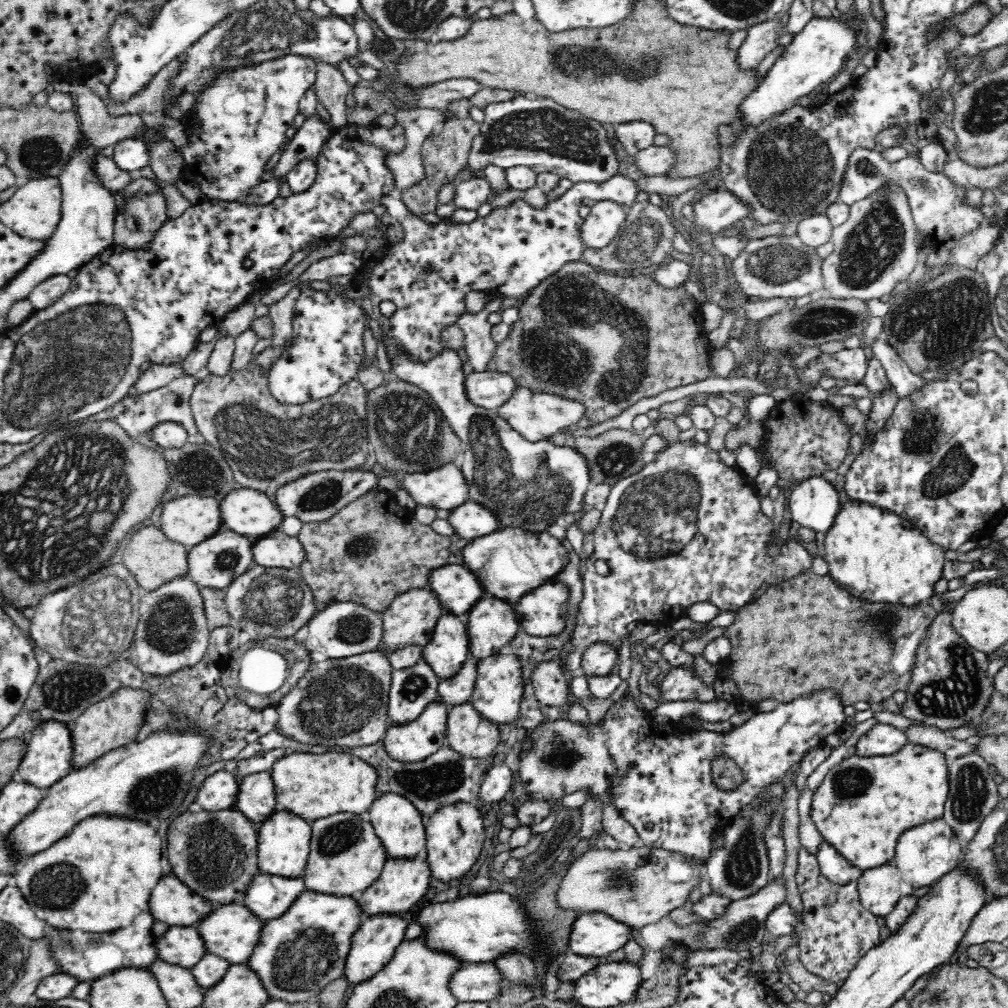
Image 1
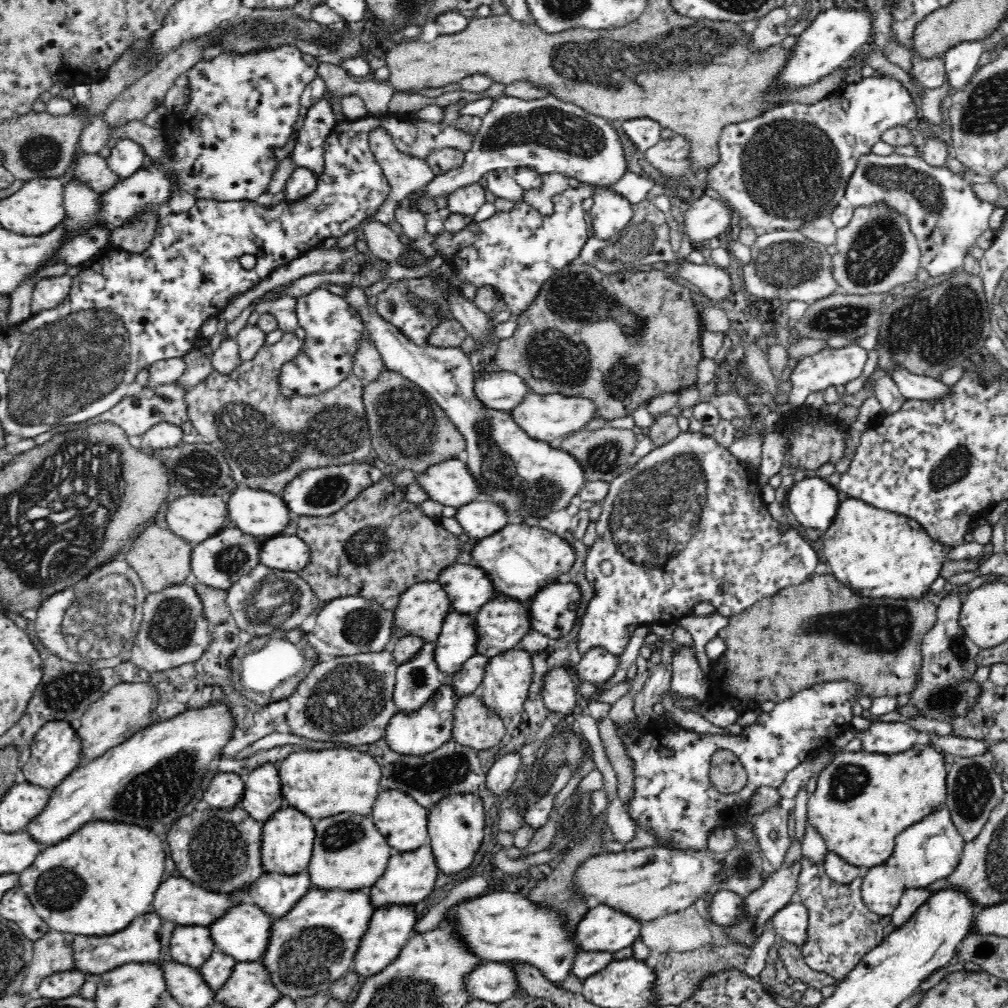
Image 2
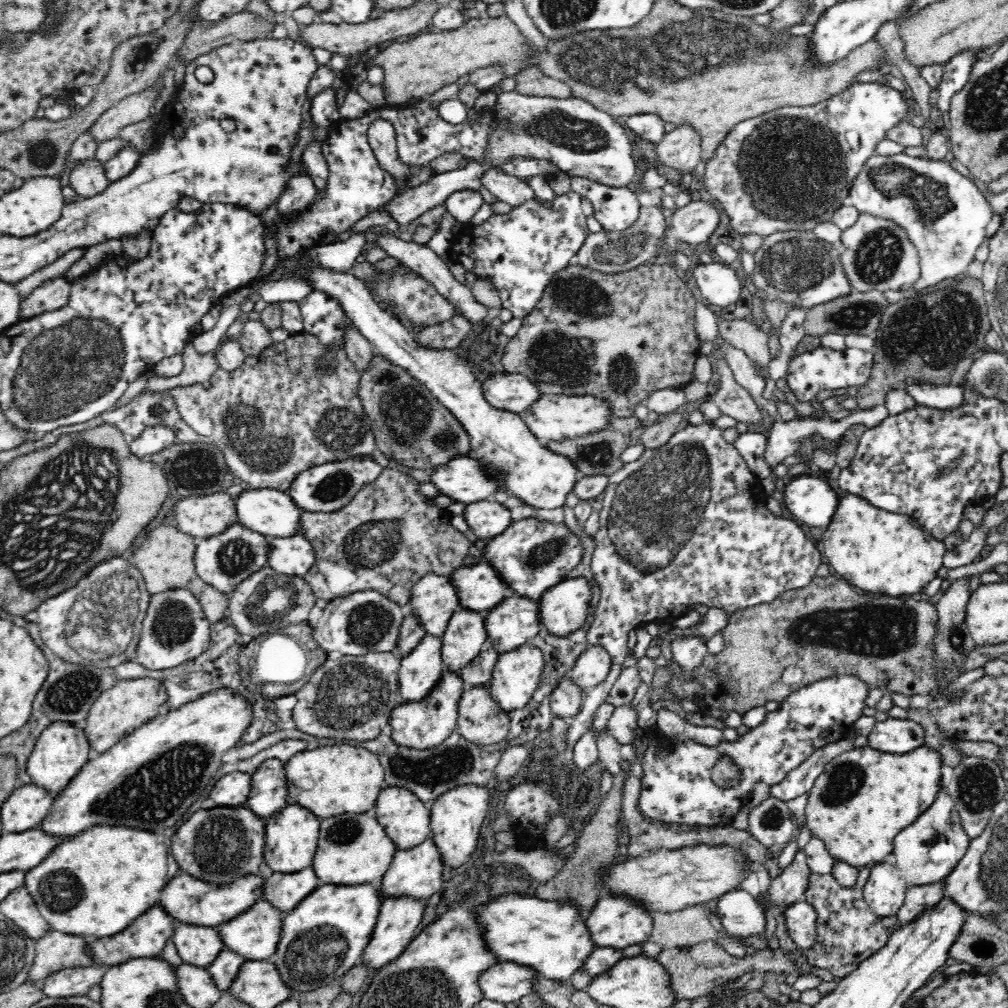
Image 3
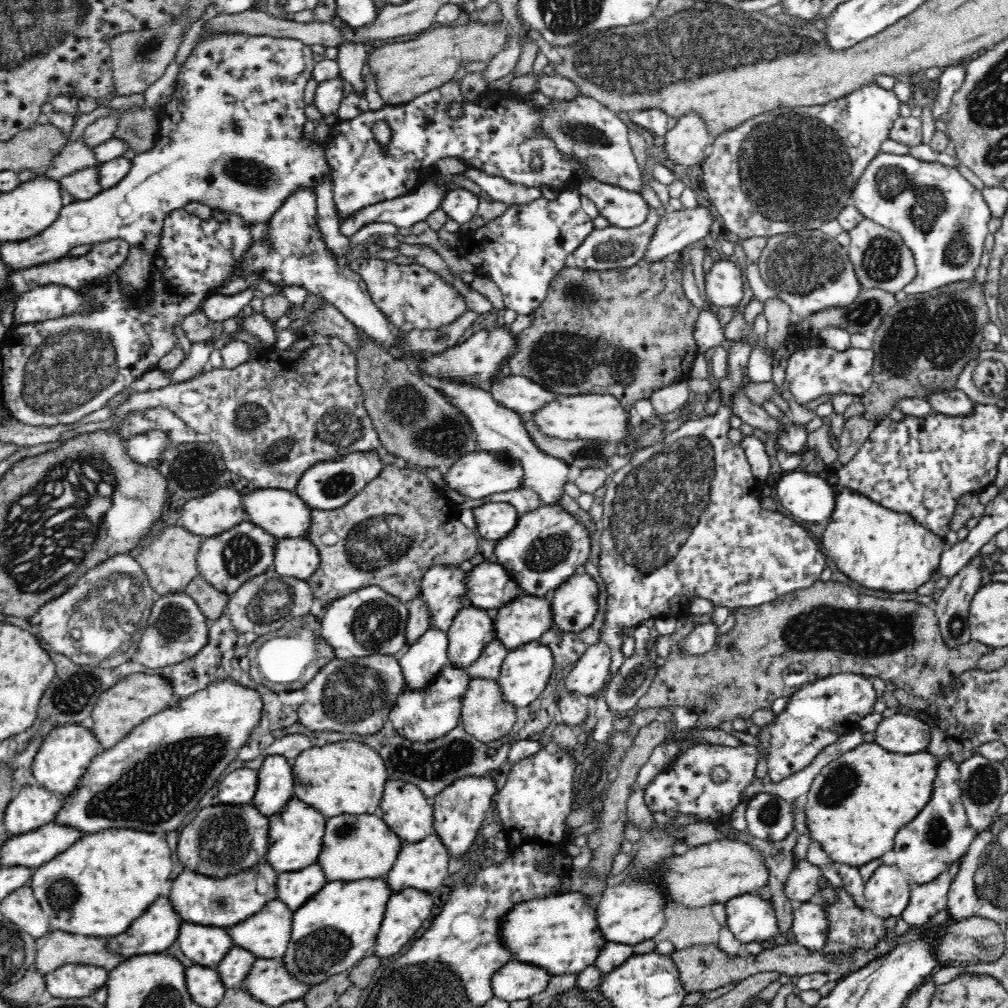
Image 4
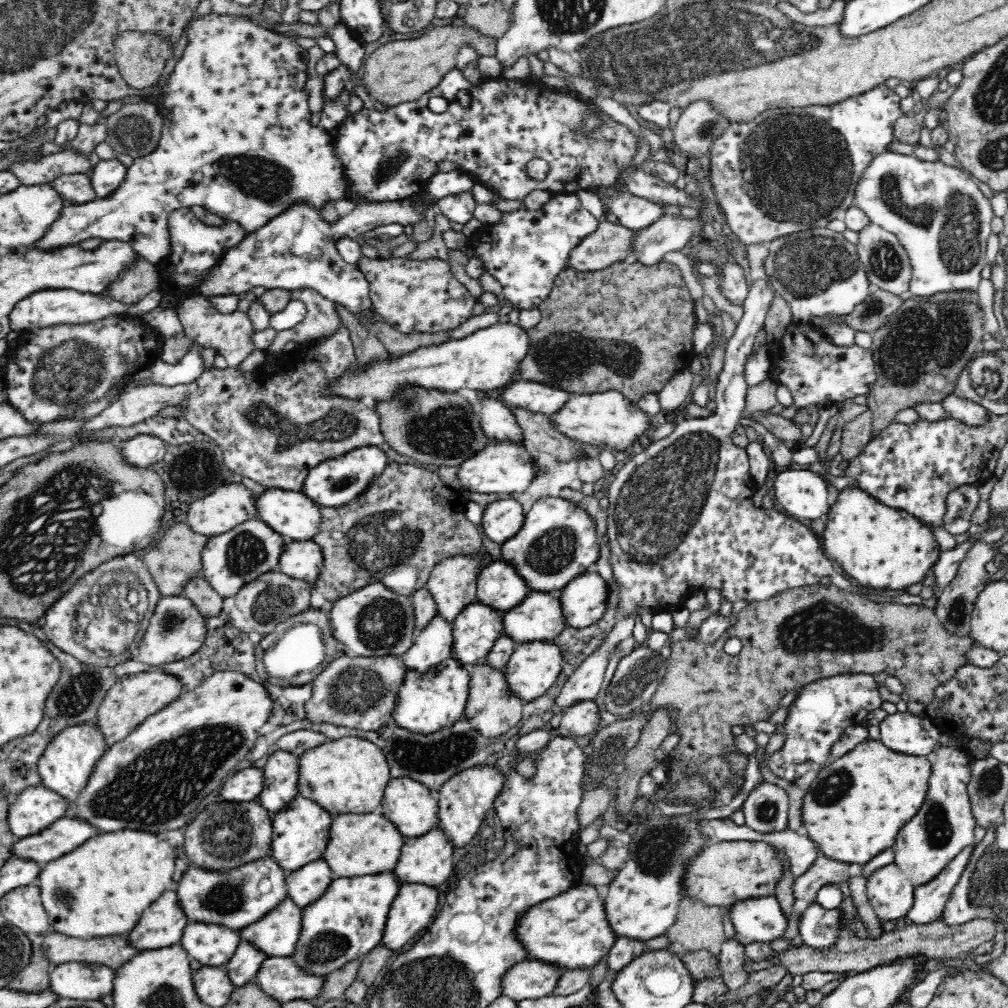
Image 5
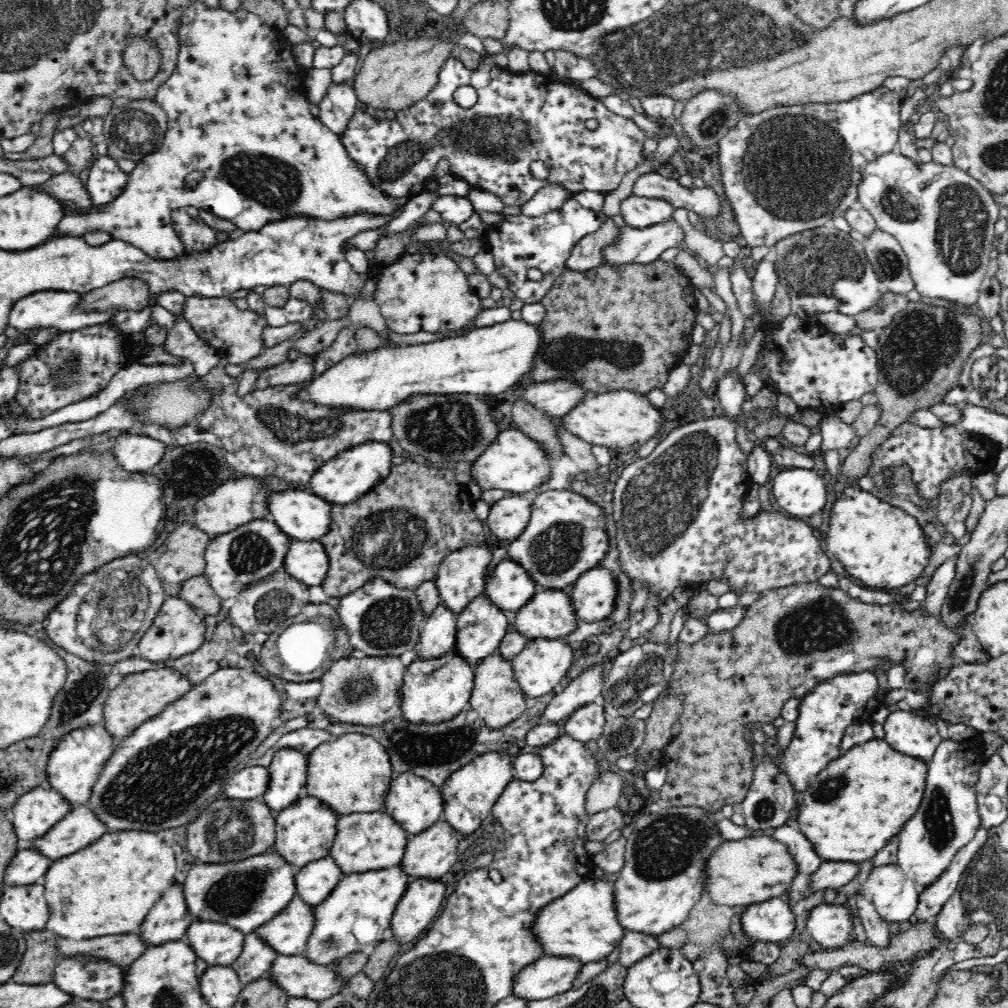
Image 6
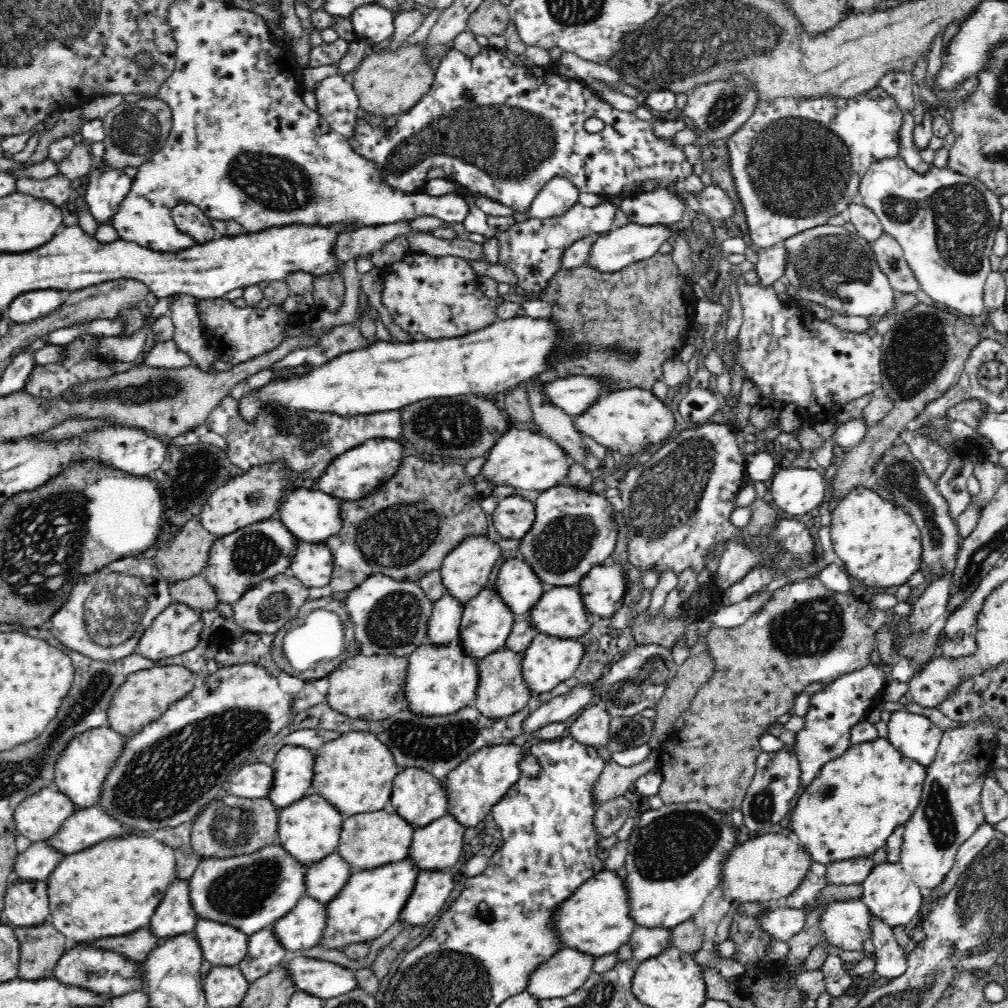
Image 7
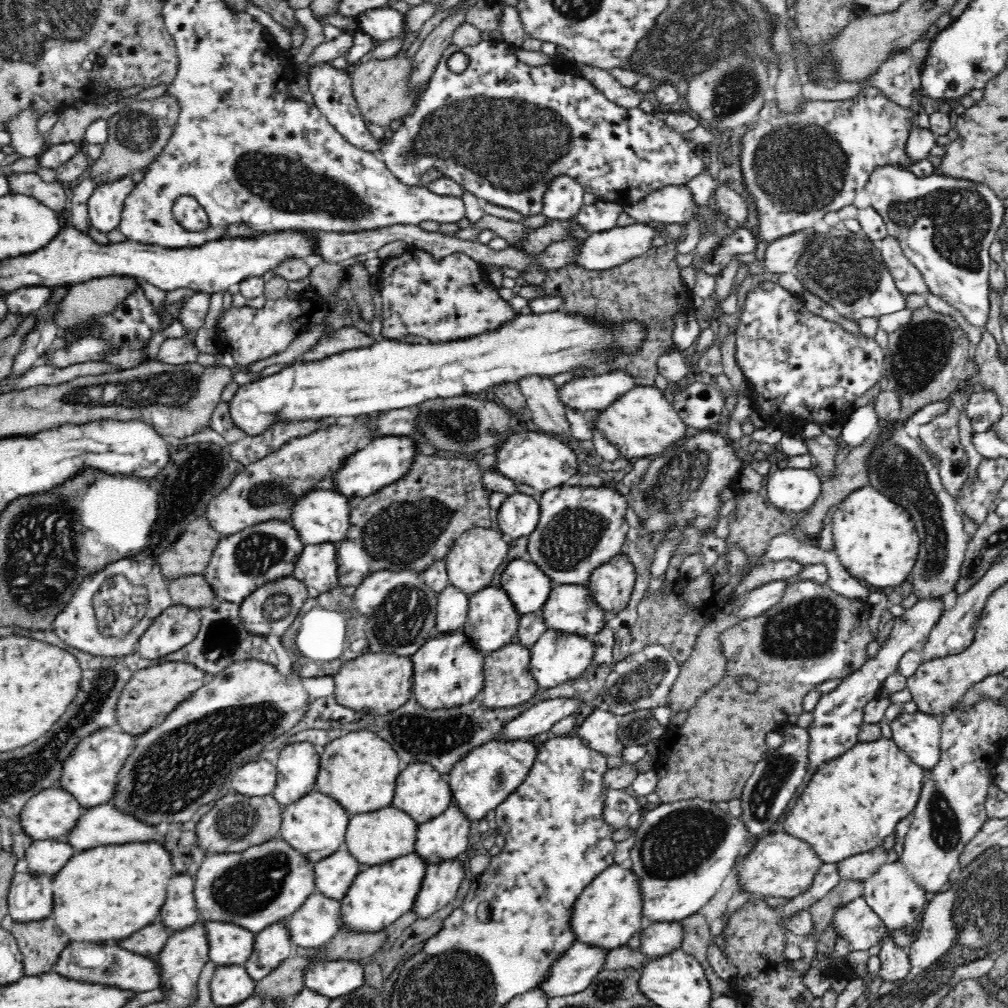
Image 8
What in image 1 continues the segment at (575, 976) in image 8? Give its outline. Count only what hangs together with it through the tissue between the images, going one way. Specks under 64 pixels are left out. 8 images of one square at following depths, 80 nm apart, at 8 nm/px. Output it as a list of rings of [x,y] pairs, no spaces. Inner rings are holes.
[[[494,962],[464,963],[451,987],[460,1002],[489,1002],[502,994],[508,980]]]

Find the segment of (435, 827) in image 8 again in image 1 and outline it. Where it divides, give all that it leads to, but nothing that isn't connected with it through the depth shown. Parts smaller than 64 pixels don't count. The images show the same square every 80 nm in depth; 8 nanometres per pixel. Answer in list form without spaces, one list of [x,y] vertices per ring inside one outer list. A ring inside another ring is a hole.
[[[426,851],[413,857],[392,857],[384,864],[380,878],[358,895],[360,904],[363,905],[364,916],[377,912],[404,913],[408,910],[415,910],[417,902],[423,899],[422,896],[428,892],[432,883],[434,883],[434,875],[432,875]]]

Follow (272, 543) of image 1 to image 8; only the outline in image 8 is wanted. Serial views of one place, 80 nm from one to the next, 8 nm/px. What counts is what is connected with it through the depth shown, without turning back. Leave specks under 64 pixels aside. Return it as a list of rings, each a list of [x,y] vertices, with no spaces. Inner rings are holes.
[[[325,542],[306,545],[293,576],[320,593],[339,587],[336,544]]]

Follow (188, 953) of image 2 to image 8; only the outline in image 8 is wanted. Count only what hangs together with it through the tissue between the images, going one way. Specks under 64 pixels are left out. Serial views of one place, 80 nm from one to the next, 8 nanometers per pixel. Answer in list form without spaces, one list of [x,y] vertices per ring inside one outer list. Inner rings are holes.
[[[206,921],[208,927],[210,960],[217,966],[244,965],[252,956],[256,933],[242,925]]]

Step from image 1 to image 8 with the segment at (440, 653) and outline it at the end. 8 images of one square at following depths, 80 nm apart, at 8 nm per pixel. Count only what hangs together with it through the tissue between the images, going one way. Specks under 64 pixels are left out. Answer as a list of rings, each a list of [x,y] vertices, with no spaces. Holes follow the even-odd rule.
[[[486,585],[471,595],[470,608],[462,628],[468,633],[468,638],[485,655],[500,650],[503,646],[510,644],[518,634],[521,615],[510,599],[508,591],[500,586]]]

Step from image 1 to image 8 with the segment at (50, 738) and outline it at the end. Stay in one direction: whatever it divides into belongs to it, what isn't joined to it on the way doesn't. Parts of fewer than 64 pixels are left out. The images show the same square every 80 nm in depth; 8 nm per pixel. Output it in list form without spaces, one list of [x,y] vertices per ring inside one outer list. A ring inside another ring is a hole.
[[[117,726],[104,728],[84,738],[72,756],[64,762],[60,786],[70,792],[81,806],[87,809],[100,807],[112,802],[120,788],[120,770],[124,768],[128,756],[136,748],[138,736],[122,732]]]

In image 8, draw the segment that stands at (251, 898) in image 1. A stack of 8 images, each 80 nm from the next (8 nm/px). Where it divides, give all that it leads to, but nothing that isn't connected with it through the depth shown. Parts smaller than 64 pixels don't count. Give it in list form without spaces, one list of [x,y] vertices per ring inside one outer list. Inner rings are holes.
[[[342,848],[332,856],[315,862],[316,892],[342,899],[364,868],[366,866],[363,866],[347,848]]]

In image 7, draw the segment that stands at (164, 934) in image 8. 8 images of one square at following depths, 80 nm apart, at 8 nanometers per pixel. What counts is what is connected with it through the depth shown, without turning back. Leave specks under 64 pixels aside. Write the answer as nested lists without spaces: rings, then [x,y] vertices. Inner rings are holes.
[[[144,928],[144,930],[138,930],[138,932],[134,932],[130,936],[124,936],[124,938],[98,940],[94,944],[104,946],[104,949],[112,949],[126,954],[130,959],[146,961],[152,950],[160,947],[163,942],[164,939],[156,936],[150,928]]]

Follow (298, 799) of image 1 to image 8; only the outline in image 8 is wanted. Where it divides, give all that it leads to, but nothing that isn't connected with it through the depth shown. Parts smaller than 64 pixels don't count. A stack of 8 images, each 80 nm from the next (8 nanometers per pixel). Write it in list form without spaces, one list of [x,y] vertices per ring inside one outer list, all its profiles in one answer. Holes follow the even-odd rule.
[[[350,732],[332,740],[320,753],[317,791],[338,800],[350,815],[374,812],[391,807],[400,772],[396,749],[372,732]]]

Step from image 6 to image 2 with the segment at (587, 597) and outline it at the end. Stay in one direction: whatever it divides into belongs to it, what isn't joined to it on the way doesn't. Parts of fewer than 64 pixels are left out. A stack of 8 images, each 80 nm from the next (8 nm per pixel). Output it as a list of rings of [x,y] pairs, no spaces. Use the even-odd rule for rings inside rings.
[[[563,579],[544,586],[530,601],[532,630],[553,639],[570,634],[578,624],[578,608],[582,604],[582,590],[576,582]]]

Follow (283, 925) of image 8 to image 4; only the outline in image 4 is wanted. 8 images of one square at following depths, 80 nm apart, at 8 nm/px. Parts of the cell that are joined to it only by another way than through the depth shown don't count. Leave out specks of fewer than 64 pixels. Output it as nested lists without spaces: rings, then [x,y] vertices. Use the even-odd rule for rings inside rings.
[[[235,946],[228,952],[226,958],[217,965],[216,970],[220,973],[222,983],[226,985],[226,988],[241,987],[242,982],[252,972],[254,962],[258,959],[258,956],[254,955],[252,951]]]

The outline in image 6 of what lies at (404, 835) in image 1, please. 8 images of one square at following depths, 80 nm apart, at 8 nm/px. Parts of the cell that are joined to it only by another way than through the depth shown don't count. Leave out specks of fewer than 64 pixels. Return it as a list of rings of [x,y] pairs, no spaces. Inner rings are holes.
[[[414,771],[401,772],[391,780],[384,811],[390,813],[396,821],[400,821],[402,827],[410,835],[422,832],[424,829],[430,828],[435,822],[443,819],[445,811],[442,786],[436,785],[434,781],[420,776]]]

